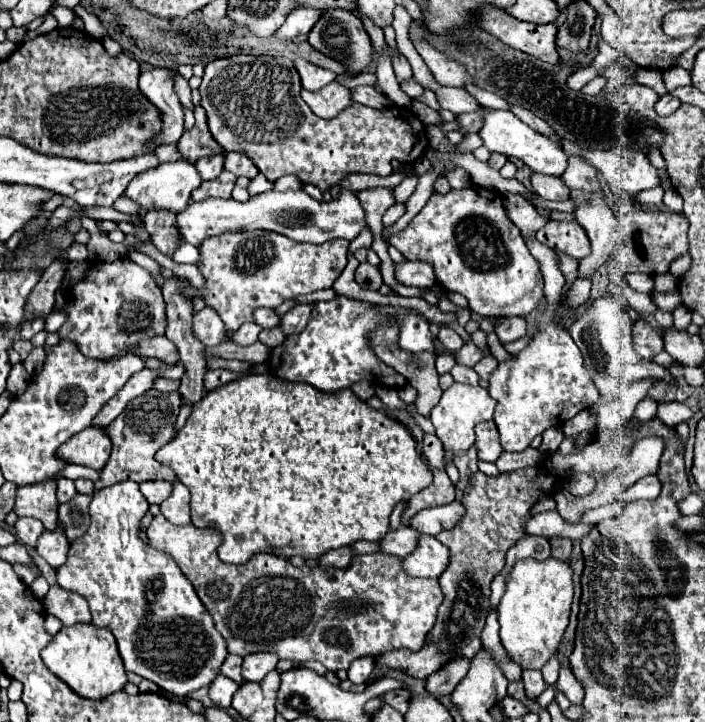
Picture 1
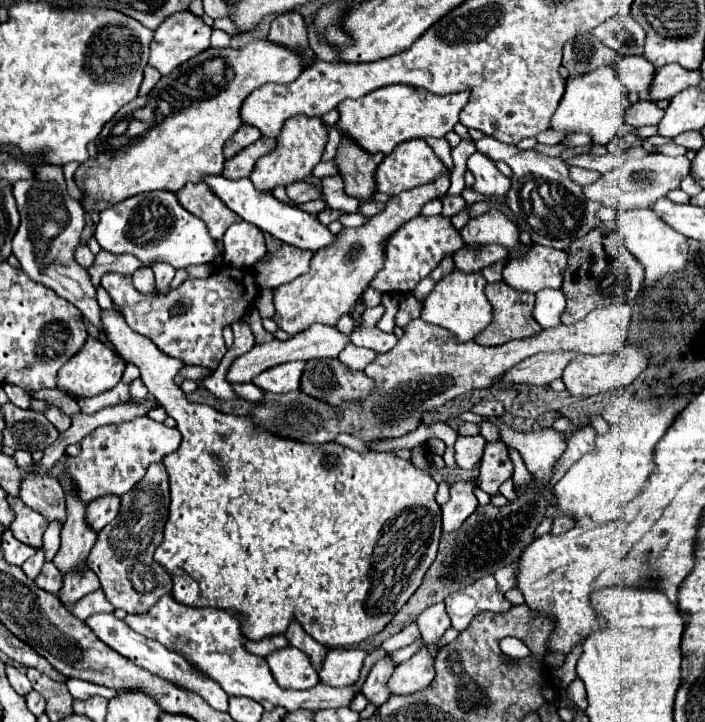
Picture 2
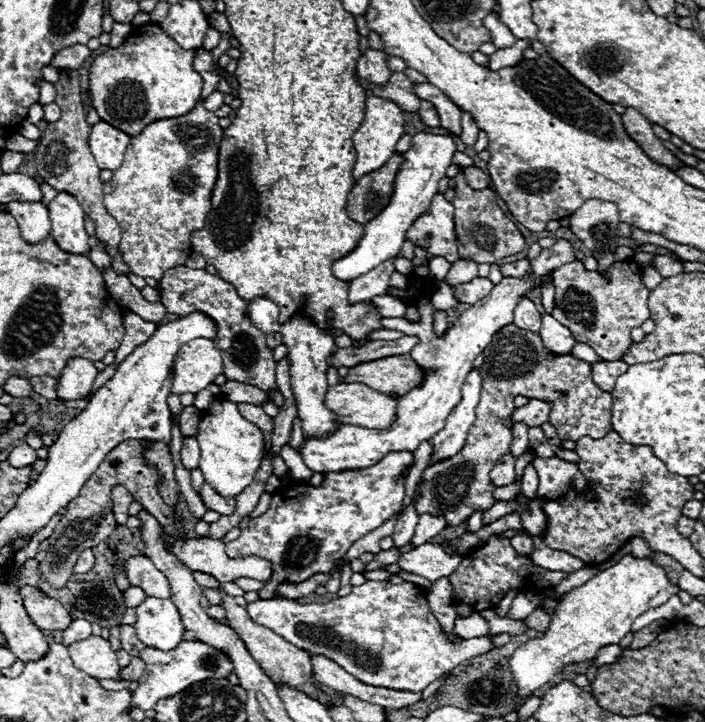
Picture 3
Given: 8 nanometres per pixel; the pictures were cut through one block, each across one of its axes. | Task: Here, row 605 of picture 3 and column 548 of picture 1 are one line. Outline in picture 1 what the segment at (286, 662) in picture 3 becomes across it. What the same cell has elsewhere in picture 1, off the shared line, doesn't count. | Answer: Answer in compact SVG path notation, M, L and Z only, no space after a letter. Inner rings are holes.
M550 220L546 222L544 228L538 230L536 238L546 244L548 248L554 250L562 250L572 258L586 258L586 254L590 254L590 240L586 238L582 226L578 226L576 220L570 222L556 222Z

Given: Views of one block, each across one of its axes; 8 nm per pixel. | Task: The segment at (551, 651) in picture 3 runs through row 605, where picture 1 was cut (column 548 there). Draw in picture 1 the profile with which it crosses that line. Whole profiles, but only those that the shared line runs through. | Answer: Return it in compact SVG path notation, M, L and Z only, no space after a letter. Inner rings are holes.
M556 558L544 562L520 560L512 568L498 612L500 640L508 656L524 670L542 670L554 656L568 626L572 596L572 570L568 562Z

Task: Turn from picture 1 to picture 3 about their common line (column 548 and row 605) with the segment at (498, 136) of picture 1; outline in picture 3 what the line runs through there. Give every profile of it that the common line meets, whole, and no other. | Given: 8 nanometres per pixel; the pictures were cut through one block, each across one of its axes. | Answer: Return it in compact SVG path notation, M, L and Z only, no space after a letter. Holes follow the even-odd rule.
M148 596L136 606L136 634L138 638L156 650L174 650L182 642L184 624L178 608L172 600Z

